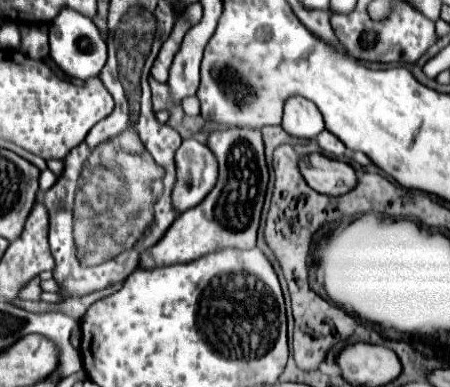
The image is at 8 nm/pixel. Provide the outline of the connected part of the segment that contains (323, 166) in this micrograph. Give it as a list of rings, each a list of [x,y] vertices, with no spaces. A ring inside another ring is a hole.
[[[306,154],[300,160],[300,174],[306,184],[320,194],[340,196],[356,186],[356,172],[342,160],[332,160],[324,154]]]

